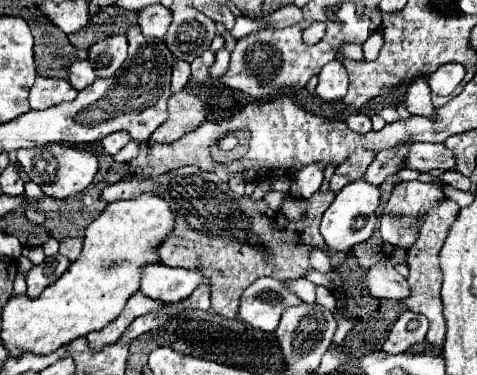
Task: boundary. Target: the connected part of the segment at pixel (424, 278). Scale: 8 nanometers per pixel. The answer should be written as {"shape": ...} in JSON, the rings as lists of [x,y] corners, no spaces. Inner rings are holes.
{"shape":[[[441,199],[441,203],[437,207],[433,207],[433,211],[429,211],[429,215],[423,215],[417,221],[417,241],[413,247],[409,247],[407,251],[407,267],[409,267],[409,277],[407,283],[411,287],[411,295],[407,299],[403,299],[405,307],[413,313],[421,313],[429,319],[429,333],[427,333],[427,341],[435,351],[441,351],[443,347],[443,339],[445,339],[445,319],[441,313],[441,269],[439,269],[439,259],[437,253],[447,237],[449,227],[453,225],[455,217],[459,215],[459,205],[451,199]]]}

